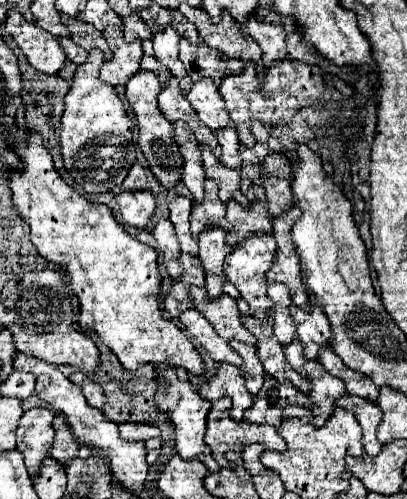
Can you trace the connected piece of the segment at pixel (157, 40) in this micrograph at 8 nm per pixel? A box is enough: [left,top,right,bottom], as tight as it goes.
[152,26,192,94]

